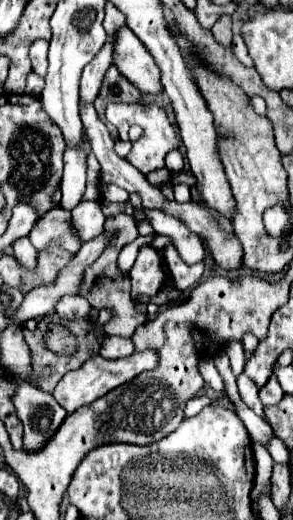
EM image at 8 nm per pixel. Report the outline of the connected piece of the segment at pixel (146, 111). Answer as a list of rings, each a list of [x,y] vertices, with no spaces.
[[[112,103],[112,105],[108,105],[108,109],[106,109],[106,119],[118,129],[118,135],[120,135],[122,141],[128,141],[128,129],[130,129],[132,125],[144,127],[144,135],[142,135],[138,141],[132,143],[132,149],[130,149],[130,153],[126,155],[126,161],[128,161],[130,165],[134,165],[142,175],[146,175],[146,173],[150,173],[150,171],[162,169],[162,167],[164,167],[164,157],[166,157],[166,153],[180,147],[176,127],[170,123],[166,111],[164,111],[162,107],[158,107],[158,105]]]

